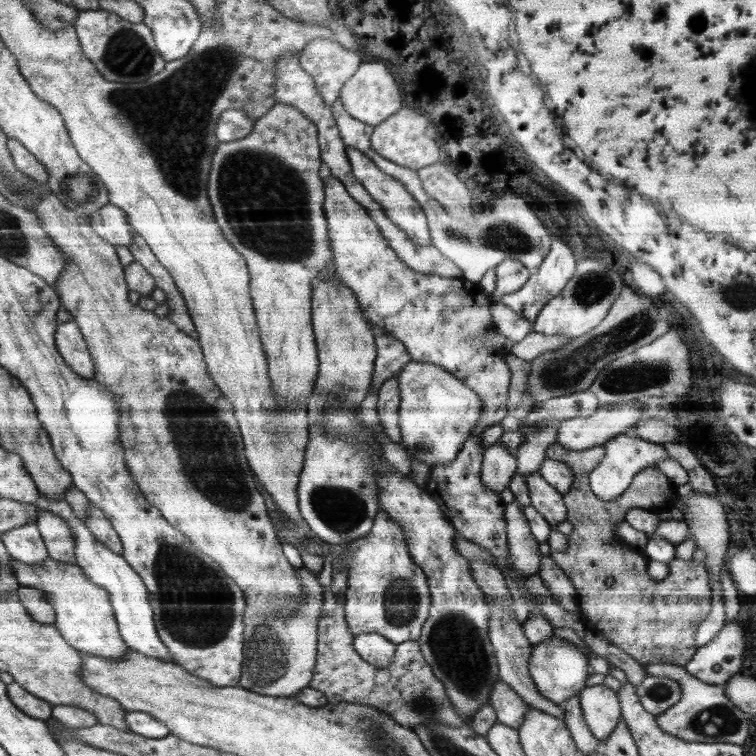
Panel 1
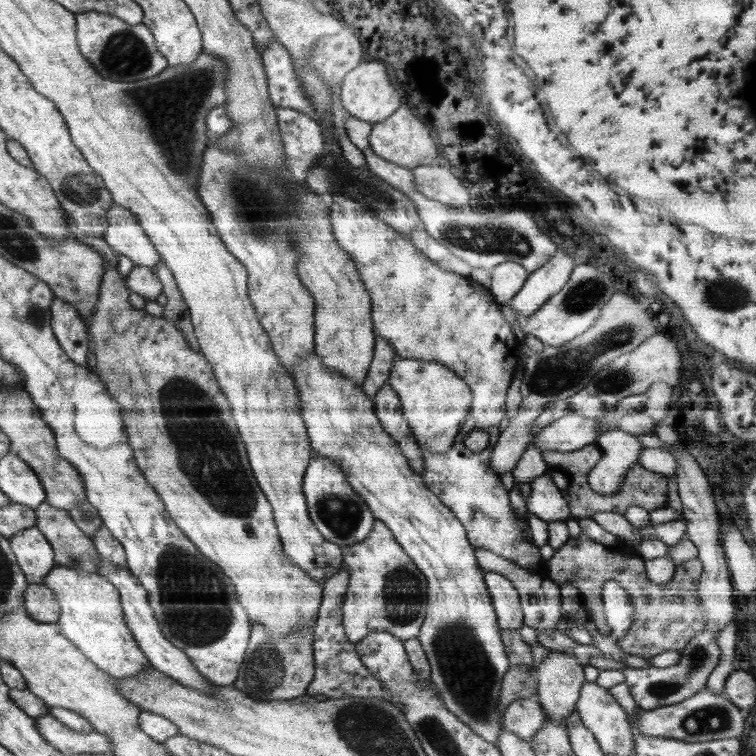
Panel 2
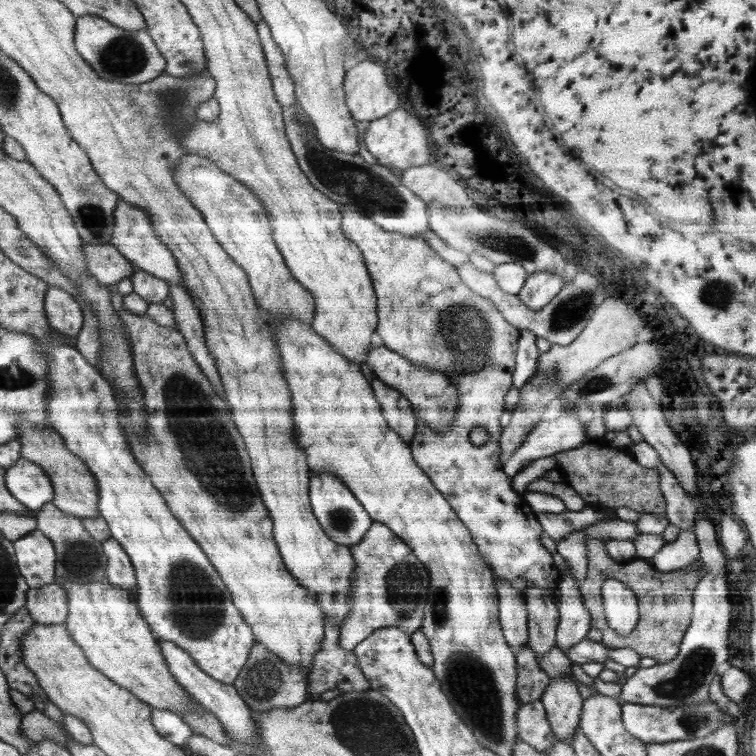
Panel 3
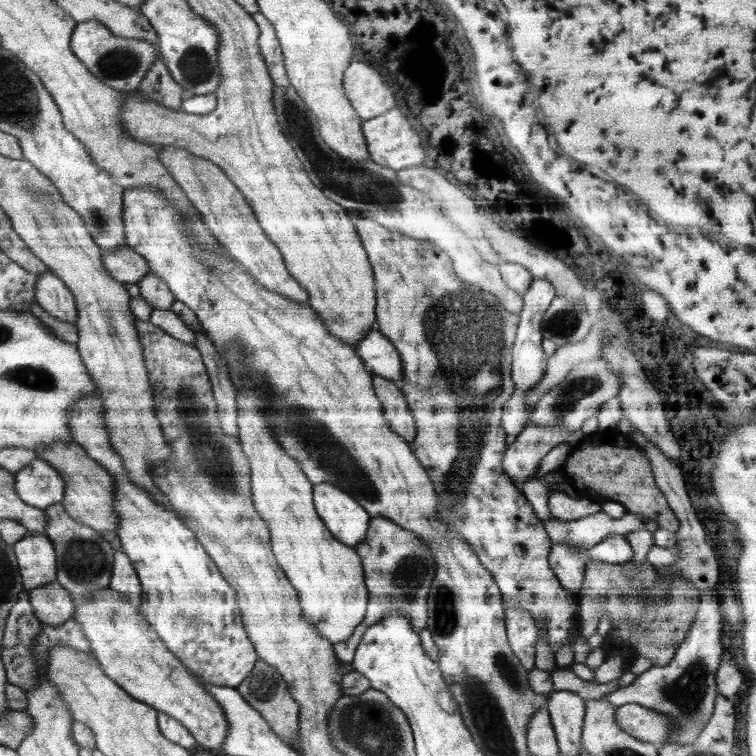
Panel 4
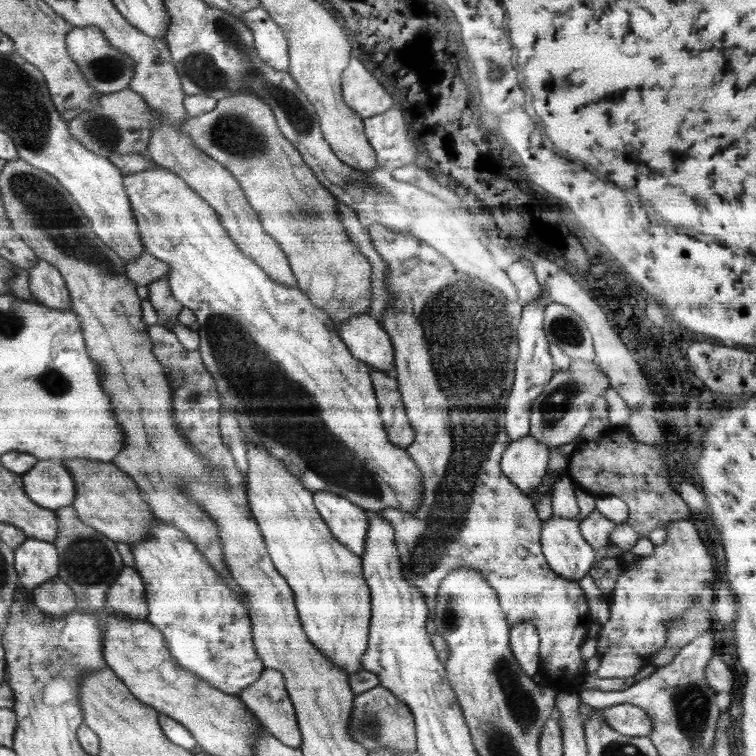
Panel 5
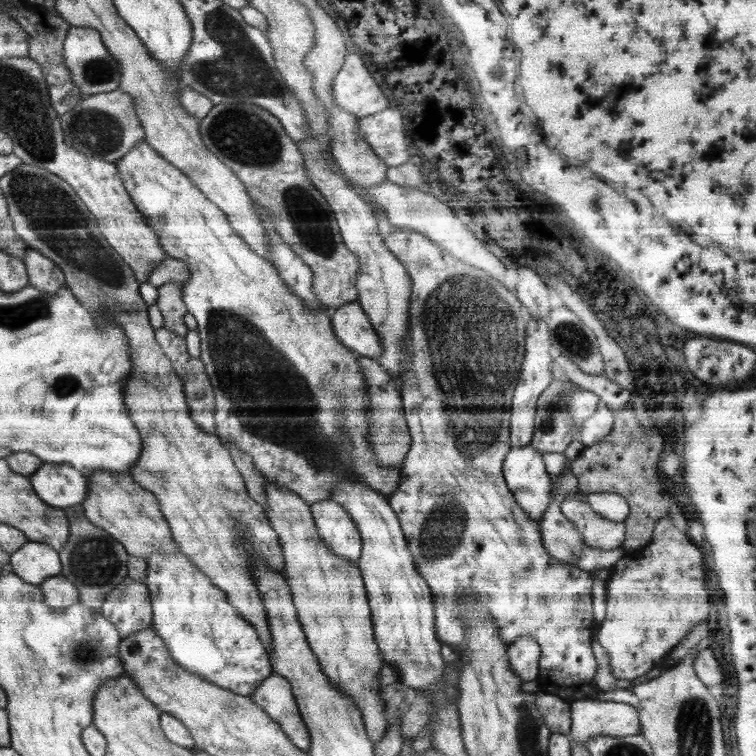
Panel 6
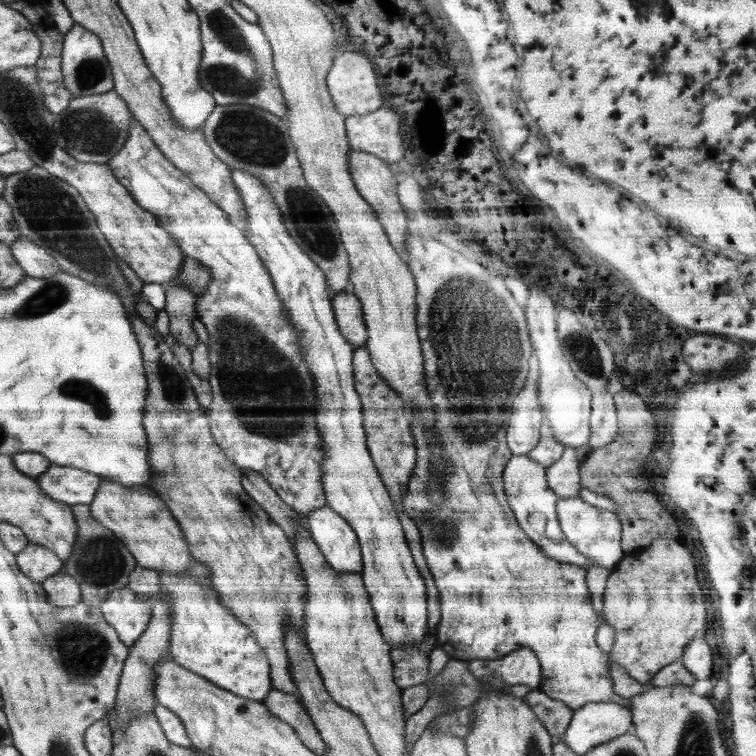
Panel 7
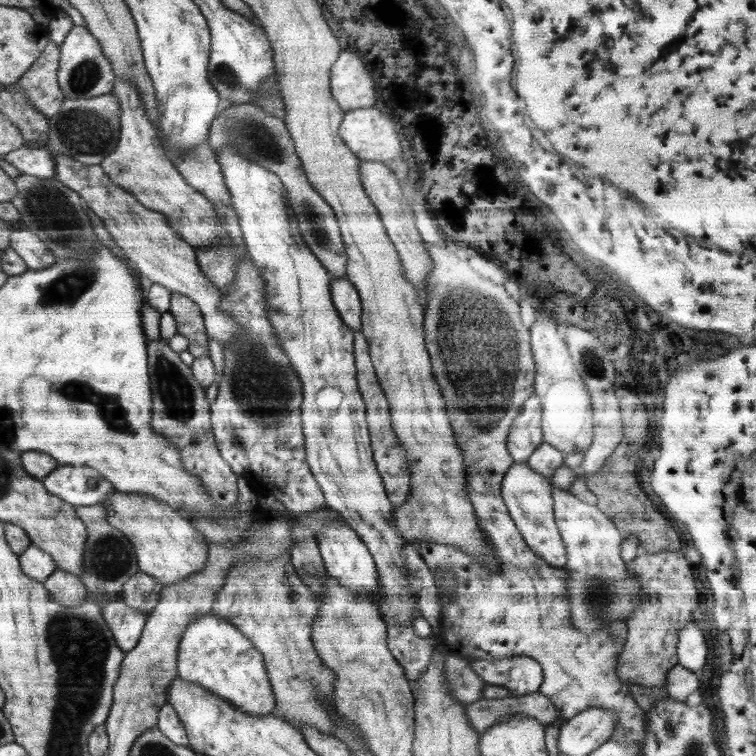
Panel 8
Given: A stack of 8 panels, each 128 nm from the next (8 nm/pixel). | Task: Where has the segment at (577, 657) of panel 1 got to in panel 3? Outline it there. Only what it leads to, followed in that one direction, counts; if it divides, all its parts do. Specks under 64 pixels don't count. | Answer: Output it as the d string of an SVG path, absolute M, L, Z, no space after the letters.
M552 678L540 697L552 733L570 743L579 730L583 698L572 678Z

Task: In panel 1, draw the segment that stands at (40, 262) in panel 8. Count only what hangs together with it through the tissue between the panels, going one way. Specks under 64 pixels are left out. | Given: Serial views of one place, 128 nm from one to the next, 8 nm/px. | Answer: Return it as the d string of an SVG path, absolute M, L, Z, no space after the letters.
M62 304L59 305L56 322L56 348L66 364L80 377L94 378L94 361L88 352L88 345L82 336L82 331L78 328L74 316Z

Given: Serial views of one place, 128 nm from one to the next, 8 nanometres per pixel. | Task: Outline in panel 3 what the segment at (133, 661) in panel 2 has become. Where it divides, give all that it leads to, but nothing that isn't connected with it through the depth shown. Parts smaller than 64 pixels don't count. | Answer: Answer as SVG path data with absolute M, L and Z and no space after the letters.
M58 582L66 589L68 617L65 621L68 635L87 656L88 663L118 686L126 688L150 708L173 713L196 712L200 705L168 669L159 640L141 616L137 604L131 601L131 592L108 582Z

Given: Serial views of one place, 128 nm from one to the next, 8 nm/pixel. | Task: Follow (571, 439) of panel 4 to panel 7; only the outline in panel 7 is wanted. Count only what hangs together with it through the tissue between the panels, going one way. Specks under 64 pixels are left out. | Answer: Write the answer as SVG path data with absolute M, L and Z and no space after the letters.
M529 455L512 456L508 460L503 472L504 492L507 496L508 504L520 528L524 530L526 536L540 546L540 550L556 562L575 564L581 567L590 566L590 560L586 554L580 554L573 544L570 544L562 532L558 520L556 505L558 495L548 486L546 478L547 468L534 462Z

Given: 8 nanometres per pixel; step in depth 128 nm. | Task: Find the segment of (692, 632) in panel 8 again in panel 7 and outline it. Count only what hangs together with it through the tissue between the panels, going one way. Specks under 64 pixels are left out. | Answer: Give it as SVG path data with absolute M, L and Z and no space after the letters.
M697 634L688 641L680 660L696 680L706 680L712 672L712 652L702 635Z

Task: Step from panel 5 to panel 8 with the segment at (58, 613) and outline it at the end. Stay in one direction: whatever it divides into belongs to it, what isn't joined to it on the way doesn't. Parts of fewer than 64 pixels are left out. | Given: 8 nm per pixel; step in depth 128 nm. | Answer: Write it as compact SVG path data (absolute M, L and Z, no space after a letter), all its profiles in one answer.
M58 568L42 584L55 602L66 607L85 604L89 596L79 577Z

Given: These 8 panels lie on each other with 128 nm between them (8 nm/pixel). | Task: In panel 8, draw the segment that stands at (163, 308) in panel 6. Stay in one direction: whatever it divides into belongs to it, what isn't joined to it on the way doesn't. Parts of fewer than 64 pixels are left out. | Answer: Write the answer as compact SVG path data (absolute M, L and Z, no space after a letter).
M172 292L169 313L176 320L176 330L178 334L186 336L189 340L187 348L195 358L209 356L208 335L205 329L202 313L200 309L188 296L178 292Z

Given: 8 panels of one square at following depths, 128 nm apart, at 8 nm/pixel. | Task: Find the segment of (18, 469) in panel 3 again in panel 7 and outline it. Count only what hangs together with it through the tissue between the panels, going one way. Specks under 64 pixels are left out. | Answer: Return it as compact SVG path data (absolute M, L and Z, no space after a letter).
M51 463L37 478L40 488L54 500L69 505L90 504L105 477L79 468L60 468Z

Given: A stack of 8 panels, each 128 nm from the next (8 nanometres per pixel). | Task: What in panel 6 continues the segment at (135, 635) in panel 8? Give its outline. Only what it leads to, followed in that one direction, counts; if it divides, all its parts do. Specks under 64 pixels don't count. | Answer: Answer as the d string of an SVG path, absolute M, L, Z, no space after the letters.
M128 576L107 595L99 610L114 624L121 639L152 626L153 611L148 587Z

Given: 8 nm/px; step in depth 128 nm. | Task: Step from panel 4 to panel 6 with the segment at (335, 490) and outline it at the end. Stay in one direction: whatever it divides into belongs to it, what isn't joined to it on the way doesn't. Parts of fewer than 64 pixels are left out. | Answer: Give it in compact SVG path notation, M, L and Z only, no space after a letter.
M331 498L310 505L320 540L338 556L357 562L362 550L362 538L350 514Z

